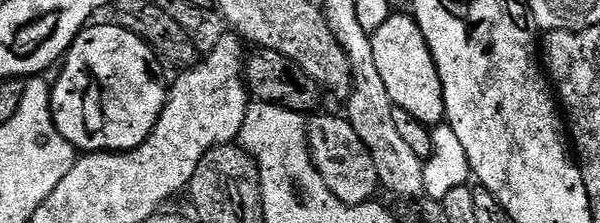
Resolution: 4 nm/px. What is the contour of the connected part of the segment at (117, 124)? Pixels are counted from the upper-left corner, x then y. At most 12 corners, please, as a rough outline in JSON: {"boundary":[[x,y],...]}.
{"boundary":[[88,25],[49,95],[79,152],[135,150],[163,111],[149,47]]}

